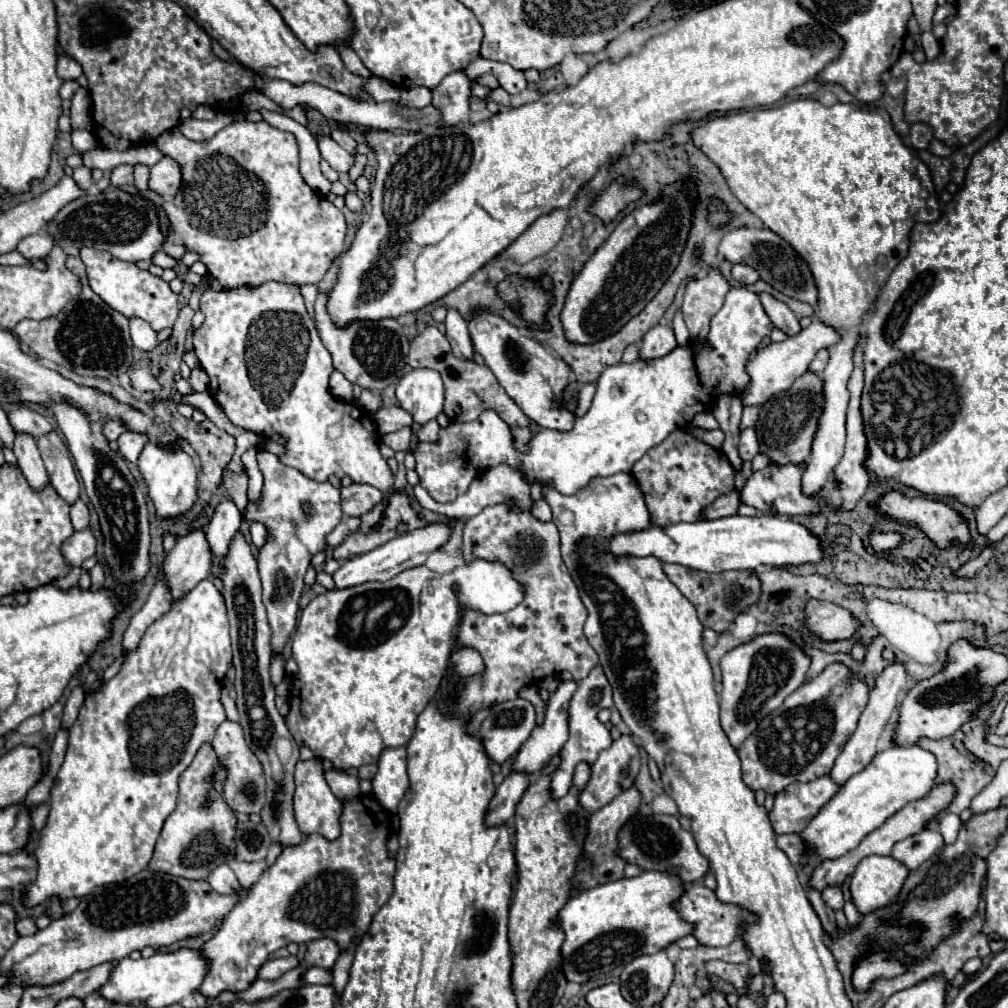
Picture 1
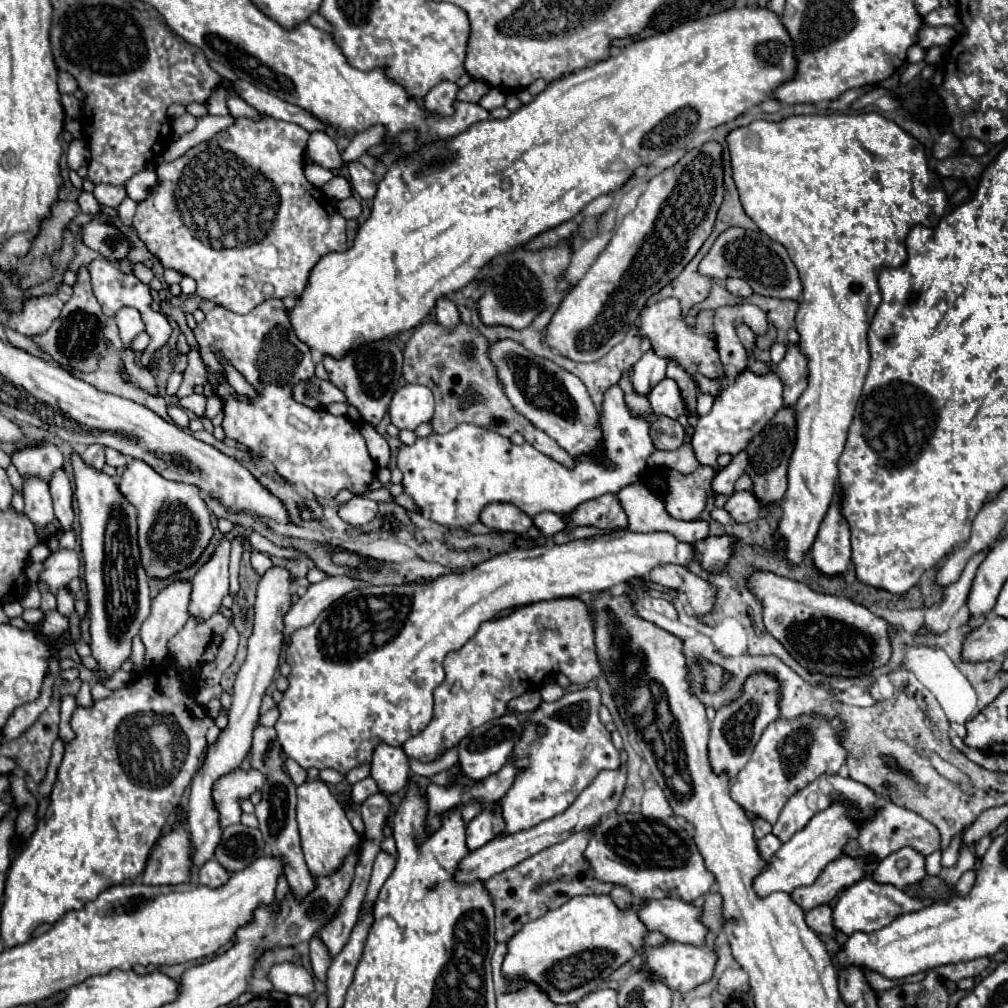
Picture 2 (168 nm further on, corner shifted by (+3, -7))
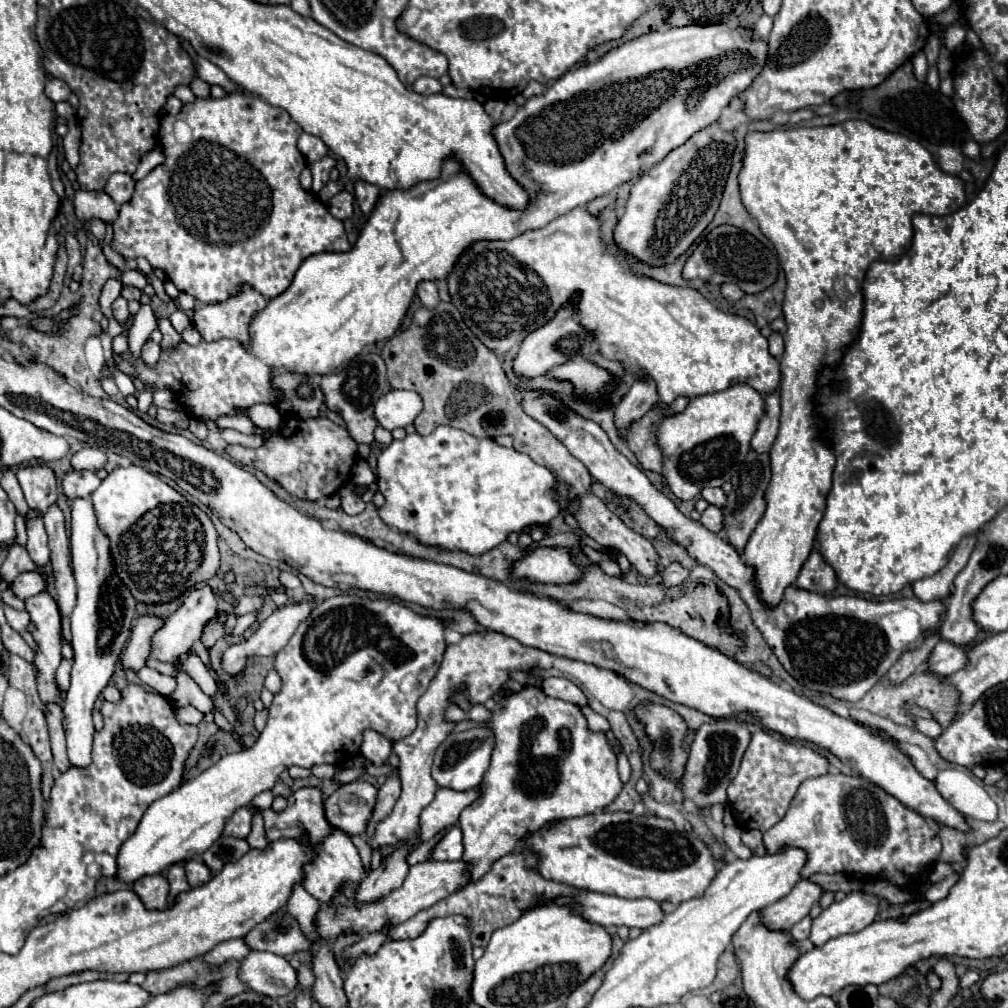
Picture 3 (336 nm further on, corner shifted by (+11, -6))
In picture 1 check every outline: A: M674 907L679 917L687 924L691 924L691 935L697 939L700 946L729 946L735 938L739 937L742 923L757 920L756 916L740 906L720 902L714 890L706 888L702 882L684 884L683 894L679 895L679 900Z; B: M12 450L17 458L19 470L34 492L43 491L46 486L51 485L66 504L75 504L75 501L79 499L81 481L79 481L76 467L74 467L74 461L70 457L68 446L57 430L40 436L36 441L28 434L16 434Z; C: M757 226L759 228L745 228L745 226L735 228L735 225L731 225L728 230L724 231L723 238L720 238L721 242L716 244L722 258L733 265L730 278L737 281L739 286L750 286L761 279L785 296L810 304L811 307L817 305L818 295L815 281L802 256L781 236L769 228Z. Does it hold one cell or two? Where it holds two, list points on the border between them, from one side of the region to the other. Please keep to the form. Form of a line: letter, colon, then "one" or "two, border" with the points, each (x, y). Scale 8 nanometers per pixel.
A: one
B: two, border (36, 440), (36, 446), (50, 484)
C: two, border (733, 265), (740, 262), (750, 265), (760, 278)

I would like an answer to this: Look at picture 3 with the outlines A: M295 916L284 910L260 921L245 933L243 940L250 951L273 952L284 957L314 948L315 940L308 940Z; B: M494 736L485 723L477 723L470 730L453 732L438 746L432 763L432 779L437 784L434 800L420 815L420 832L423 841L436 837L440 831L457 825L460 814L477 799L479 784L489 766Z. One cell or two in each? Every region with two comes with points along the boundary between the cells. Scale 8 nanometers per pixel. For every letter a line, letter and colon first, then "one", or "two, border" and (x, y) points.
A: one
B: two, border (437, 787), (448, 787), (457, 791), (478, 787)

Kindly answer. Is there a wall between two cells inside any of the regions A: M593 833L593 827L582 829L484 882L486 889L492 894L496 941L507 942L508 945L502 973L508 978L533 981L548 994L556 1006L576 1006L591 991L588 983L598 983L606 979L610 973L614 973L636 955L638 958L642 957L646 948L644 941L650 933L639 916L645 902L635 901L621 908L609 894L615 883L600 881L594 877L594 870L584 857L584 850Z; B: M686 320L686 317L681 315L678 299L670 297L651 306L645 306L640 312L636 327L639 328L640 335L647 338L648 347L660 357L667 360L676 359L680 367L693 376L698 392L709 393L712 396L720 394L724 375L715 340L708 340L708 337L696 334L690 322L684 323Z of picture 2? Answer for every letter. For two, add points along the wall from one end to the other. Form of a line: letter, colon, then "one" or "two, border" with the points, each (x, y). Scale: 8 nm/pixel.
A: two, border (608, 894), (572, 896), (556, 908), (526, 922), (506, 941)
B: two, border (694, 376), (697, 372), (701, 372), (707, 376), (722, 379)

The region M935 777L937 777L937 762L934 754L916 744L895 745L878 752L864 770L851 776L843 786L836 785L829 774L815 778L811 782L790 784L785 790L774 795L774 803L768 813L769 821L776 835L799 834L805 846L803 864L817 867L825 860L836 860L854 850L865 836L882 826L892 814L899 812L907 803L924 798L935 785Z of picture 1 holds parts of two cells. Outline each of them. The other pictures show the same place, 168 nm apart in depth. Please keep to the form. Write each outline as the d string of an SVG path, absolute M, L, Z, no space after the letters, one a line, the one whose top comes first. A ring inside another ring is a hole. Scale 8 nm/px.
M916 744L892 746L878 752L869 765L851 776L825 806L809 821L799 837L803 839L804 865L817 867L825 860L841 858L909 802L921 800L935 785L937 762L934 754Z
M829 774L811 782L790 784L774 795L774 803L768 813L773 831L776 835L800 834L839 788Z

